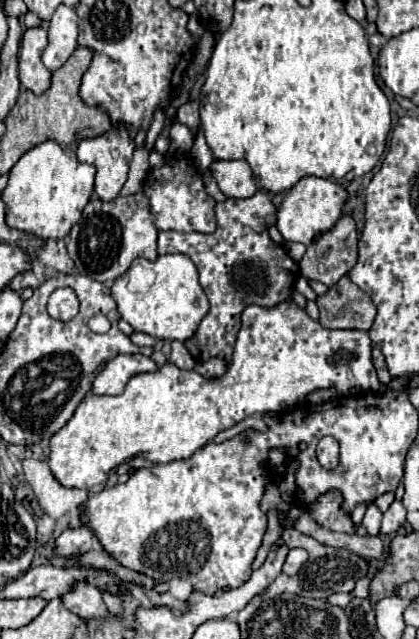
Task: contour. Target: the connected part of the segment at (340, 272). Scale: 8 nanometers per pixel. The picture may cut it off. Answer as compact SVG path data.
M343 215L331 231L327 231L315 243L311 243L307 247L303 259L299 261L301 275L305 279L321 281L327 287L335 285L343 275L347 275L347 271L351 271L355 263L357 263L357 227L349 215Z

